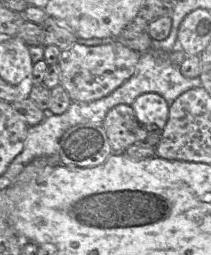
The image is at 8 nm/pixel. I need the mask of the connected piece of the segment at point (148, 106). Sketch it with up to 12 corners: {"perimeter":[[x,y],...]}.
{"perimeter":[[158,93],[131,105],[148,132],[162,131],[170,105]]}

